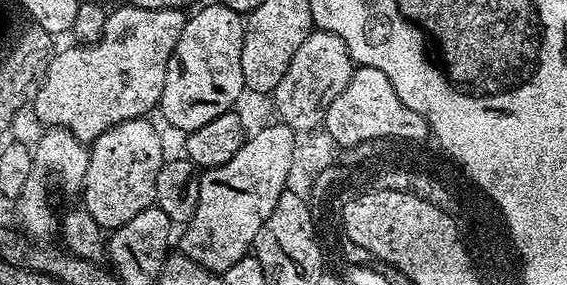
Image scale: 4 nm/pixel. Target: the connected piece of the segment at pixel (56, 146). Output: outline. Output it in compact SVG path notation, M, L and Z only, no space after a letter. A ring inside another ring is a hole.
M50 127L46 134L33 146L34 161L30 165L28 183L24 183L24 191L16 199L16 221L23 233L30 239L46 243L57 238L60 233L60 217L54 214L50 206L50 188L58 184L66 193L81 194L82 183L86 179L88 163L90 162L89 148L76 139L67 129Z

